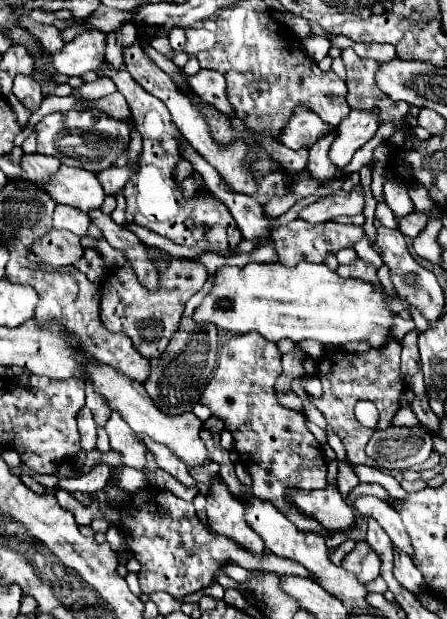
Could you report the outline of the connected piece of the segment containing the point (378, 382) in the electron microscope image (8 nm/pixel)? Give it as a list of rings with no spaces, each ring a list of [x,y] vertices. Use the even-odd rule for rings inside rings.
[[[391,340],[381,350],[369,350],[365,354],[347,354],[347,352],[325,352],[317,366],[317,378],[323,384],[323,396],[319,400],[313,400],[315,406],[323,412],[327,424],[335,430],[335,434],[341,438],[347,450],[347,458],[351,464],[369,464],[373,466],[373,460],[365,454],[365,444],[369,442],[369,428],[359,424],[359,420],[353,414],[353,408],[359,400],[371,400],[379,410],[379,422],[377,428],[389,428],[393,422],[393,416],[399,410],[399,396],[405,394],[407,386],[399,372],[399,356],[401,346],[397,348]]]

